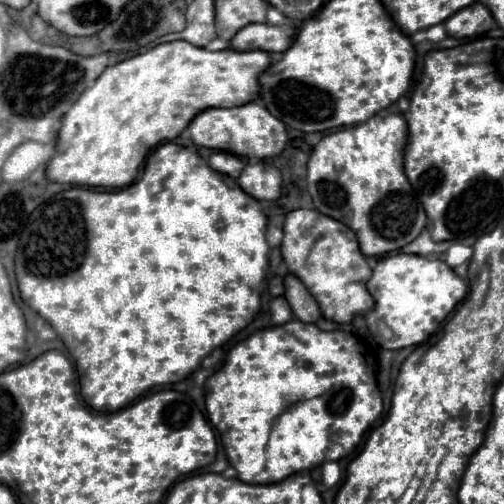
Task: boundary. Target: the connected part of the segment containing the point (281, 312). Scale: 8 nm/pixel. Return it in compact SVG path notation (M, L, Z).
M275 297L271 301L271 321L275 325L283 325L291 319L293 319L293 313L291 313L291 307L289 307L287 299L285 297Z

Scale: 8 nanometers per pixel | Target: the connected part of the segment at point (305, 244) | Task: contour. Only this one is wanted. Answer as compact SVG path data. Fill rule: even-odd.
M295 209L285 215L281 255L287 269L317 299L325 319L351 323L353 315L365 313L373 307L373 297L365 283L359 281L359 277L369 277L371 269L357 247L357 237L345 223L321 215L315 209Z

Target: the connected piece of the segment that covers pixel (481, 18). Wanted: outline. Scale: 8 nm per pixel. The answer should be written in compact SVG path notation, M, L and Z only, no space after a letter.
M473 3L455 15L451 15L443 27L447 33L455 39L465 39L465 37L479 37L487 33L493 27L493 17L489 15L489 9L481 3Z

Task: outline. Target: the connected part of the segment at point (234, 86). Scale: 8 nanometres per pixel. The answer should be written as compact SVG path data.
M173 41L107 67L93 87L87 87L61 117L57 149L45 169L47 181L105 189L131 185L139 173L135 167L143 165L149 151L163 141L175 139L197 113L211 107L237 107L253 101L257 97L257 75L269 63L271 55L265 51L207 51L185 41Z

